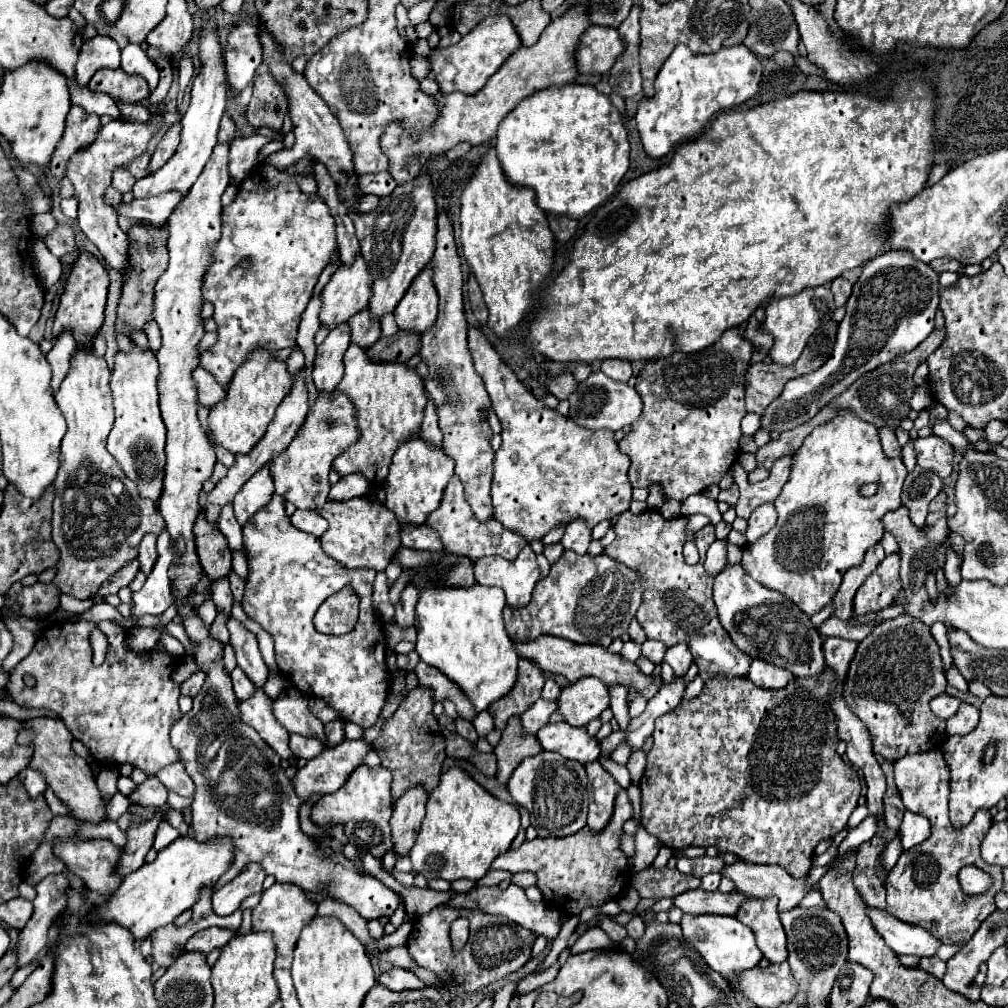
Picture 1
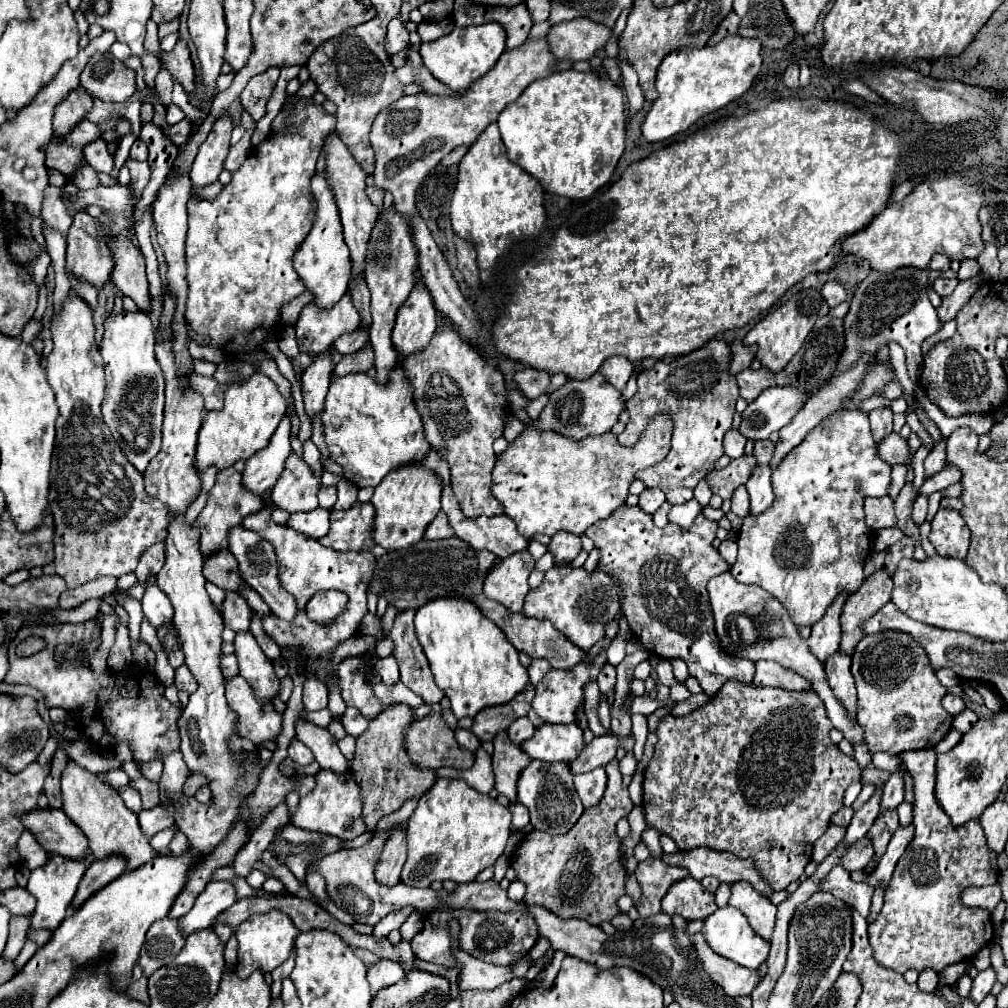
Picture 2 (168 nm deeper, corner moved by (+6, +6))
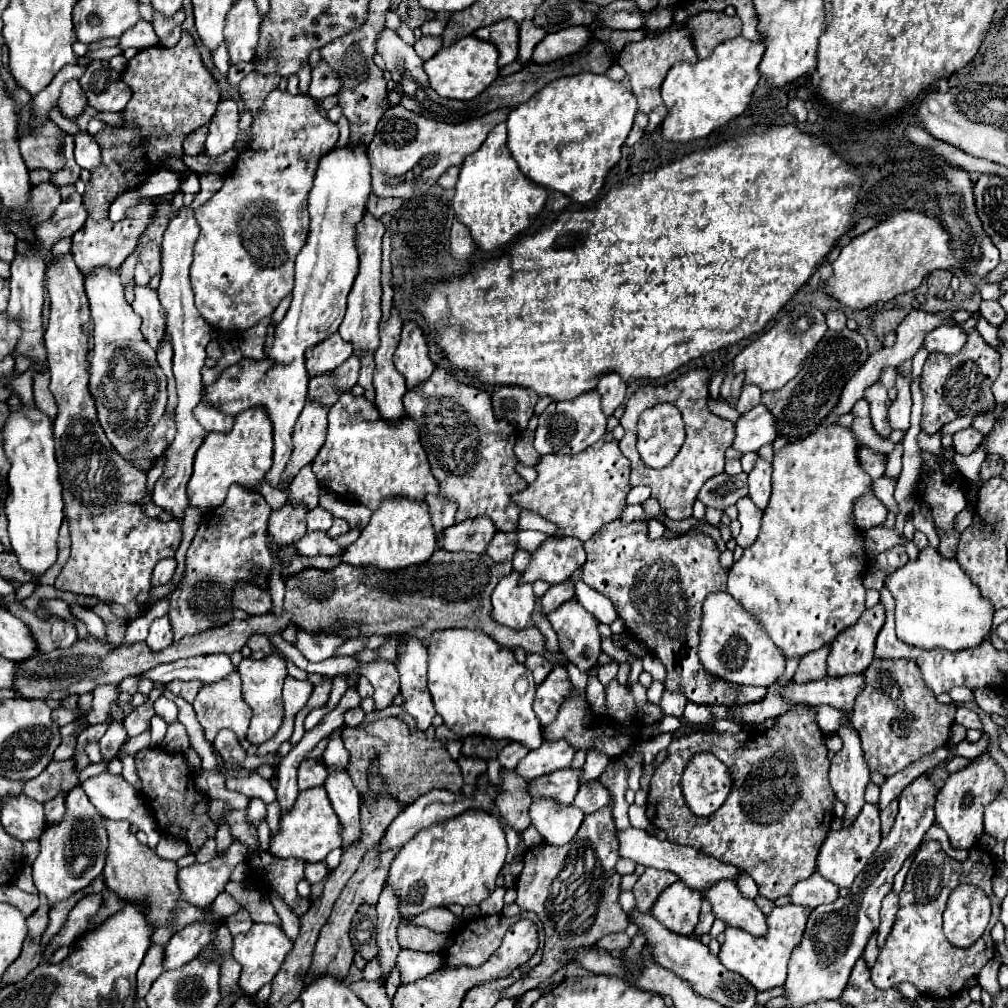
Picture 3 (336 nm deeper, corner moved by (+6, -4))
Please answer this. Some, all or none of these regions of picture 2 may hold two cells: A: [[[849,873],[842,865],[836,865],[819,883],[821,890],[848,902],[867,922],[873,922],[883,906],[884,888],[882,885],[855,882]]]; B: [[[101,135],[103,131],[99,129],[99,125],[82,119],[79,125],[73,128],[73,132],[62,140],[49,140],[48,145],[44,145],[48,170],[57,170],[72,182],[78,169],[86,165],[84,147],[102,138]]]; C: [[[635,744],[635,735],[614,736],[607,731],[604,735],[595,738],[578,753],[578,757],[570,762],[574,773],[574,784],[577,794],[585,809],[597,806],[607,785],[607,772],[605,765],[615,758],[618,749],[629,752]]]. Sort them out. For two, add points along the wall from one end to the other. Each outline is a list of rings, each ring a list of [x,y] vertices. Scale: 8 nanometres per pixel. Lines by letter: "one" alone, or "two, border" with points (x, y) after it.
A: two, border (874, 886), (869, 902), (866, 918)
B: one
C: two, border (603, 768), (600, 766), (574, 774)

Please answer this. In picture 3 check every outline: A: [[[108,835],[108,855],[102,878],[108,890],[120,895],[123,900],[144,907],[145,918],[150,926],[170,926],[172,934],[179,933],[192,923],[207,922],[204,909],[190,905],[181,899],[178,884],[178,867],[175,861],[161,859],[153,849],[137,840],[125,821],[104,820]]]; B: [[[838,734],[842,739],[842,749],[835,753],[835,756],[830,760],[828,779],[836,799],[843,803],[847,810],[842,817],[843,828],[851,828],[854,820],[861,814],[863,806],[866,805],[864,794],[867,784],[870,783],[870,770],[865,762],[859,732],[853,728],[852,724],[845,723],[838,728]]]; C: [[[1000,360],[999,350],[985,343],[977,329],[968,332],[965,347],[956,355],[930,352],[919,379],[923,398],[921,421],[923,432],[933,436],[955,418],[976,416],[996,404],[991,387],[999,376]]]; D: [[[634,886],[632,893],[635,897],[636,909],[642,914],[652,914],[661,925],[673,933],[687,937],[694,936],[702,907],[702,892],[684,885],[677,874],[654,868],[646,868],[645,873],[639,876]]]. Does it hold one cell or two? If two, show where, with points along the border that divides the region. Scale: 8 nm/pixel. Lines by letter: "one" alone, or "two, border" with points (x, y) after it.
A: one
B: one
C: one
D: two, border (679, 880), (677, 879), (669, 884), (656, 897), (656, 900), (650, 907), (650, 913)

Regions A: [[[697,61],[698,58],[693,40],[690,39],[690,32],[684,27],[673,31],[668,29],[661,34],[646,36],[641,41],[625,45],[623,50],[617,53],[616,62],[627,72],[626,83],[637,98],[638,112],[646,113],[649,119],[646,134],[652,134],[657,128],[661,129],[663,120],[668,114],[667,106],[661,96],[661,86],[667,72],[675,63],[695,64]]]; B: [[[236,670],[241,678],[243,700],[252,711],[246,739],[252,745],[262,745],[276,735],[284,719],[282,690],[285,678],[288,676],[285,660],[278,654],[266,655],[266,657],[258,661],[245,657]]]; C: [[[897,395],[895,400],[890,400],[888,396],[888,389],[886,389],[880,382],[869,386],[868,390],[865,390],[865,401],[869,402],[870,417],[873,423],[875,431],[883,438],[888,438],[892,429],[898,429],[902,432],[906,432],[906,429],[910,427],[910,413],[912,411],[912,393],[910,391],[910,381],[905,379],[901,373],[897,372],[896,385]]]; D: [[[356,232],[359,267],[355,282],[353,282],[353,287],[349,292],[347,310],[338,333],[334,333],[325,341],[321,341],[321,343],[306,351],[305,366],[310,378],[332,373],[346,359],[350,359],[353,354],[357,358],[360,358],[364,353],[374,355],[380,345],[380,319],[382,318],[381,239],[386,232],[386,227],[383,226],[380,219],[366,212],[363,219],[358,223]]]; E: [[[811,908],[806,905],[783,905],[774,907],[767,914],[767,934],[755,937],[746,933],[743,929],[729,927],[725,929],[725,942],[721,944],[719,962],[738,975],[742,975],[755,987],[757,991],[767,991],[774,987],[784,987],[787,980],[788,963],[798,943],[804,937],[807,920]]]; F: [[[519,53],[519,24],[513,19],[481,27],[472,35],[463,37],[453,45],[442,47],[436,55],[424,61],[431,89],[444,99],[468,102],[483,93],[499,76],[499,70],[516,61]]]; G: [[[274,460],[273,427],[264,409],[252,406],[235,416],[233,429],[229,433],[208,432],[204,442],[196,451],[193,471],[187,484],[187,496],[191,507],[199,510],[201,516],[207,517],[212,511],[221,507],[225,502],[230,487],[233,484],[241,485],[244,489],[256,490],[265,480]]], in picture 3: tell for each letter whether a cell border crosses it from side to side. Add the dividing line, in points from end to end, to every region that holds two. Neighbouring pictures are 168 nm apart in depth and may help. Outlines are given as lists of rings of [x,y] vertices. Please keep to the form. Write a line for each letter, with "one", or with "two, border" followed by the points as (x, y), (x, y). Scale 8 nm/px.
A: one
B: one
C: two, border (892, 400), (886, 413), (886, 421), (892, 428)
D: two, border (338, 331), (340, 336), (352, 346), (353, 353)
E: one
F: two, border (472, 35), (490, 42), (495, 47), (498, 53), (496, 63), (499, 68)
G: one

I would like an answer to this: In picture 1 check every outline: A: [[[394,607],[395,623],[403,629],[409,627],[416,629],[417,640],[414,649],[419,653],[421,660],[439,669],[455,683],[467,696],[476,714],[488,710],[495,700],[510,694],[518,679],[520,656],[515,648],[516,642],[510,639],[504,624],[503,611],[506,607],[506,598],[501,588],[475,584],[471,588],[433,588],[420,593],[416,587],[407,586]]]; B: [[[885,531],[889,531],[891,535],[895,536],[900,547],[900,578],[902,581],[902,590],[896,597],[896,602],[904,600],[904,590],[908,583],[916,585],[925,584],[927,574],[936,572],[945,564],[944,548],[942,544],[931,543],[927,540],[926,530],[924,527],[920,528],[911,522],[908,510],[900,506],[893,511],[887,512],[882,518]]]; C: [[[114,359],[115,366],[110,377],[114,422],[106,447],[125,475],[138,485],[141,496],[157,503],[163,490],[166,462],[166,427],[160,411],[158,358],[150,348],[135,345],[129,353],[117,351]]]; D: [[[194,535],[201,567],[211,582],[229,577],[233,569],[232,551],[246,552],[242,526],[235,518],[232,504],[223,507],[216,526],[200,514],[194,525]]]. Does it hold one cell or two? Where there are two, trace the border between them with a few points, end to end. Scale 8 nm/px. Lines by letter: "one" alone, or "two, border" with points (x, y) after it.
A: two, border (421, 593), (415, 603), (414, 626)
B: one
C: one
D: two, border (216, 525), (225, 538), (232, 550)

